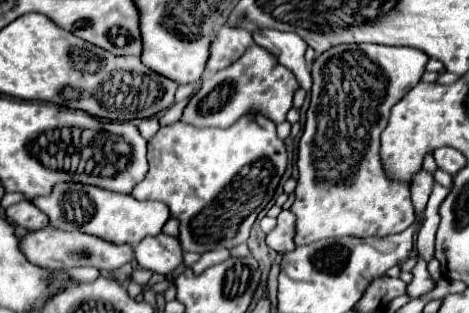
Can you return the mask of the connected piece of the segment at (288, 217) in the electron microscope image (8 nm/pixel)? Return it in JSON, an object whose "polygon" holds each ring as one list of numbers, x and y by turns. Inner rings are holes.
{"polygon":[[282,210,276,228,266,234,266,244,280,254,290,252,294,248,292,234,294,234,294,214,290,210]]}

